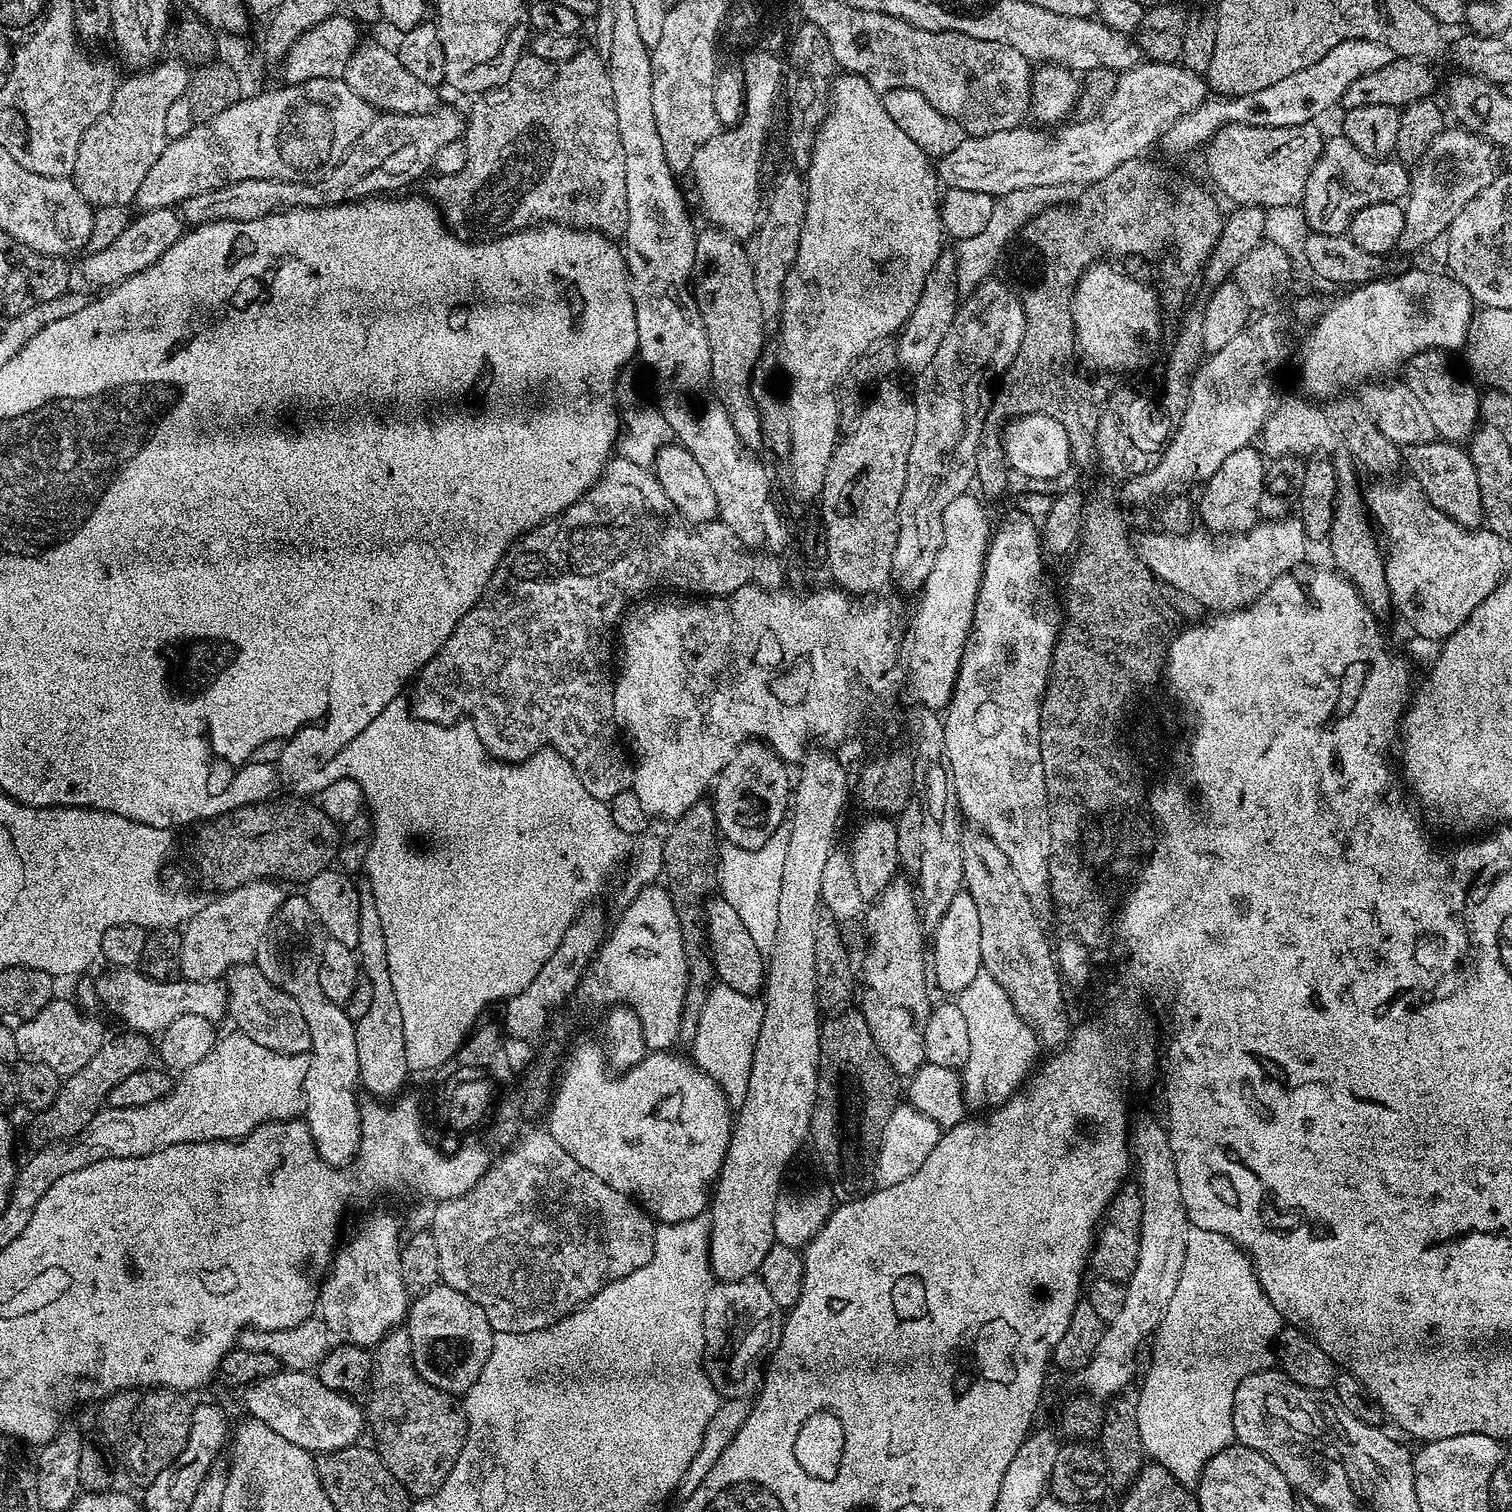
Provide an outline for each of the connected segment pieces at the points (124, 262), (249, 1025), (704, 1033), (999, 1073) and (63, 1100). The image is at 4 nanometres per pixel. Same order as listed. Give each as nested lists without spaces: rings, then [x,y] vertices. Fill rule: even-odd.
[[[175,207],[140,212],[127,228],[101,252],[88,252],[84,260],[84,280],[99,290],[107,290],[126,278],[146,270],[183,236],[186,225]]]
[[[255,963],[235,964],[226,973],[228,990],[227,1011],[244,1035],[254,1038],[258,1046],[266,1046],[287,1056],[302,1056],[311,1049],[312,1039],[306,1018],[302,1018],[302,1006],[290,994],[271,983]]]
[[[713,987],[702,1006],[696,1033],[690,1041],[691,1059],[705,1074],[715,1078],[732,1106],[740,1105],[746,1098],[752,1055],[760,1033],[762,1012],[751,1007],[752,999],[751,995],[737,992],[735,988]]]
[[[982,970],[958,994],[966,1027],[970,1030],[970,1058],[962,1069],[962,1100],[972,1110],[991,1110],[1003,1104],[1033,1067],[1032,1059],[1042,1045],[1028,1021],[1013,1006],[1006,990],[987,971]]]
[[[125,1031],[125,1036],[116,1036],[105,1039],[104,1045],[74,1074],[70,1074],[63,1081],[60,1093],[56,1100],[44,1112],[37,1112],[31,1117],[28,1124],[28,1140],[33,1149],[39,1150],[57,1142],[67,1142],[79,1137],[87,1128],[92,1117],[109,1103],[114,1086],[122,1082],[122,1078],[131,1072],[139,1072],[149,1063],[148,1055],[153,1055],[154,1048],[148,1045],[149,1037],[137,1034],[135,1031]]]

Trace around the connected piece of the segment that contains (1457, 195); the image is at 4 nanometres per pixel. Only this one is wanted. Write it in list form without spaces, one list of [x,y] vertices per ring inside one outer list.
[[[1448,126],[1436,135],[1434,142],[1426,150],[1426,154],[1422,154],[1422,158],[1410,172],[1408,195],[1406,203],[1403,205],[1404,225],[1402,226],[1402,238],[1398,245],[1401,253],[1403,251],[1416,252],[1419,248],[1426,247],[1431,240],[1436,240],[1439,236],[1441,239],[1447,233],[1449,226],[1454,222],[1454,218],[1458,218],[1458,214],[1462,214],[1462,210],[1466,210],[1468,203],[1483,188],[1490,186],[1490,182],[1496,180],[1498,175],[1496,155],[1498,154],[1493,145],[1463,127]]]

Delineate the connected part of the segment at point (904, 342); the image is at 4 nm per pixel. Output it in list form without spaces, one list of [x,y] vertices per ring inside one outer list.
[[[941,251],[938,262],[930,270],[926,278],[926,286],[922,286],[922,294],[910,314],[910,318],[904,323],[894,340],[897,365],[911,374],[918,374],[926,370],[927,364],[934,358],[938,346],[942,346],[942,338],[946,338],[946,330],[956,317],[958,298],[956,300],[958,285],[956,282],[956,257],[951,251]]]

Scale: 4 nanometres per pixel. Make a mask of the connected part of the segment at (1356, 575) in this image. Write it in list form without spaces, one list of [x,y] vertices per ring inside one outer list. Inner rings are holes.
[[[1347,454],[1335,457],[1334,463],[1336,466],[1336,505],[1330,533],[1333,560],[1331,563],[1334,565],[1335,571],[1354,585],[1371,612],[1383,614],[1390,608],[1388,583],[1384,573],[1384,556],[1381,545],[1380,548],[1376,545],[1376,538],[1372,534],[1374,530],[1370,525],[1370,513],[1366,507],[1365,493],[1356,485],[1358,468],[1352,457]]]

